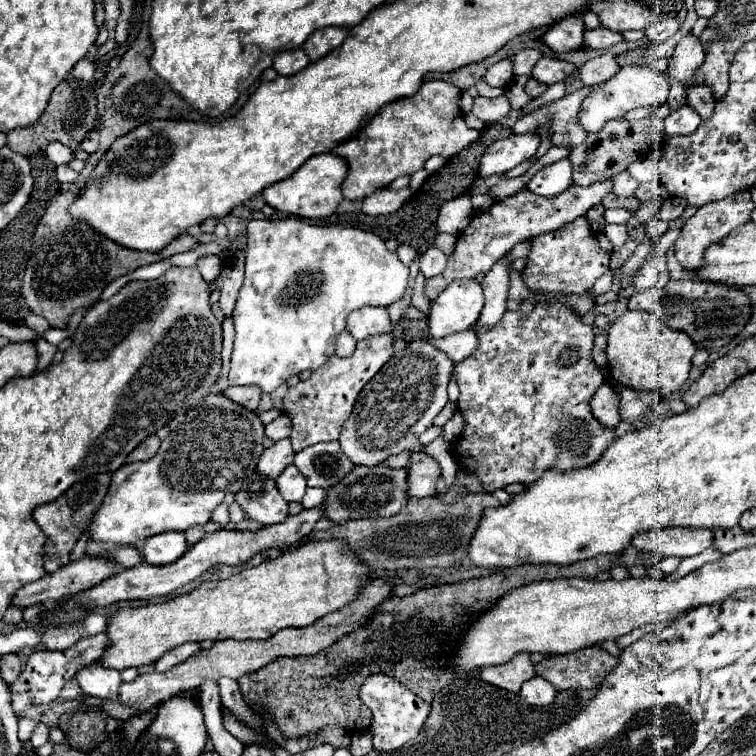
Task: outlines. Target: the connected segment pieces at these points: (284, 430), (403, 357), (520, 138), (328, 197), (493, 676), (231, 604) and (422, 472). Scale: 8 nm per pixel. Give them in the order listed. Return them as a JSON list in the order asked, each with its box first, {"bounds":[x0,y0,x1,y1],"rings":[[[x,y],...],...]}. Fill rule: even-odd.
[{"bounds":[266,415,292,441],"rings":[[[280,415],[270,425],[266,425],[266,437],[270,437],[272,441],[280,441],[280,439],[290,437],[290,429],[292,429],[292,423],[288,415]]]},{"bounds":[340,339,454,465],"rings":[[[426,339],[412,341],[396,351],[392,359],[360,391],[352,415],[342,425],[340,445],[354,465],[380,465],[390,455],[420,451],[418,437],[448,403],[446,385],[454,363]]]},{"bounds":[480,135,538,175],"rings":[[[512,135],[508,139],[494,141],[480,159],[480,175],[504,175],[526,159],[532,159],[538,145],[538,135]]]},{"bounds":[262,153,348,219],"rings":[[[320,153],[314,155],[312,159],[308,159],[294,175],[290,175],[288,179],[274,183],[272,187],[266,187],[262,191],[264,201],[288,215],[296,215],[296,217],[306,217],[306,219],[326,219],[334,213],[336,205],[342,201],[342,191],[340,185],[346,177],[348,165],[344,159],[340,159],[334,153]]]},{"bounds":[480,653,534,693],"rings":[[[518,653],[514,655],[508,663],[504,665],[494,665],[494,667],[484,667],[480,671],[480,679],[486,683],[492,683],[494,687],[518,693],[522,683],[532,679],[534,673],[534,663],[530,661],[528,653]]]},{"bounds":[100,539,370,671],"rings":[[[344,539],[336,541],[308,541],[294,549],[284,551],[276,561],[262,561],[258,567],[244,569],[242,573],[232,575],[224,581],[206,581],[192,593],[174,597],[160,605],[146,605],[146,607],[124,607],[116,615],[110,617],[108,625],[108,637],[112,639],[112,645],[100,659],[104,667],[112,667],[118,671],[124,671],[128,667],[140,667],[158,661],[166,651],[188,643],[188,641],[220,641],[220,639],[268,639],[276,635],[276,631],[286,627],[308,627],[308,623],[314,623],[316,619],[324,617],[326,613],[336,611],[338,607],[344,607],[344,603],[350,603],[364,583],[370,581],[368,567],[350,551],[348,543]]]},{"bounds":[408,453,440,497],"rings":[[[410,453],[408,471],[408,495],[410,497],[428,497],[436,493],[436,481],[440,475],[440,465],[426,453]]]}]

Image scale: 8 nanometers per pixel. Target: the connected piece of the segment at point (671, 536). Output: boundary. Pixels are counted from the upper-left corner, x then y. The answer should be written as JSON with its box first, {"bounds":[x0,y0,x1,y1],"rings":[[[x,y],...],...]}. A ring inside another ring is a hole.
{"bounds":[630,527,714,559],"rings":[[[668,527],[668,531],[644,531],[644,535],[632,539],[630,545],[634,545],[636,549],[658,551],[662,555],[674,555],[684,559],[712,547],[712,541],[714,541],[712,531]]]}

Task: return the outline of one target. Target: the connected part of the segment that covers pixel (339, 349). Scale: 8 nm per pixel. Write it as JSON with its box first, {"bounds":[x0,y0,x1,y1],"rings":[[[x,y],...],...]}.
{"bounds":[336,331,356,357],"rings":[[[342,331],[336,339],[336,355],[348,357],[348,355],[352,355],[354,349],[356,349],[356,339],[348,331]]]}

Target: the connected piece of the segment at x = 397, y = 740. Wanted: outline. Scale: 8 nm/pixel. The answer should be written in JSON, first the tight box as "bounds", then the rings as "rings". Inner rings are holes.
{"bounds":[360,675,430,753],"rings":[[[370,675],[360,689],[360,699],[372,711],[370,733],[374,737],[374,749],[380,753],[394,751],[404,743],[412,741],[420,733],[430,713],[430,705],[426,701],[422,701],[418,695],[414,695],[402,683],[388,675]]]}

